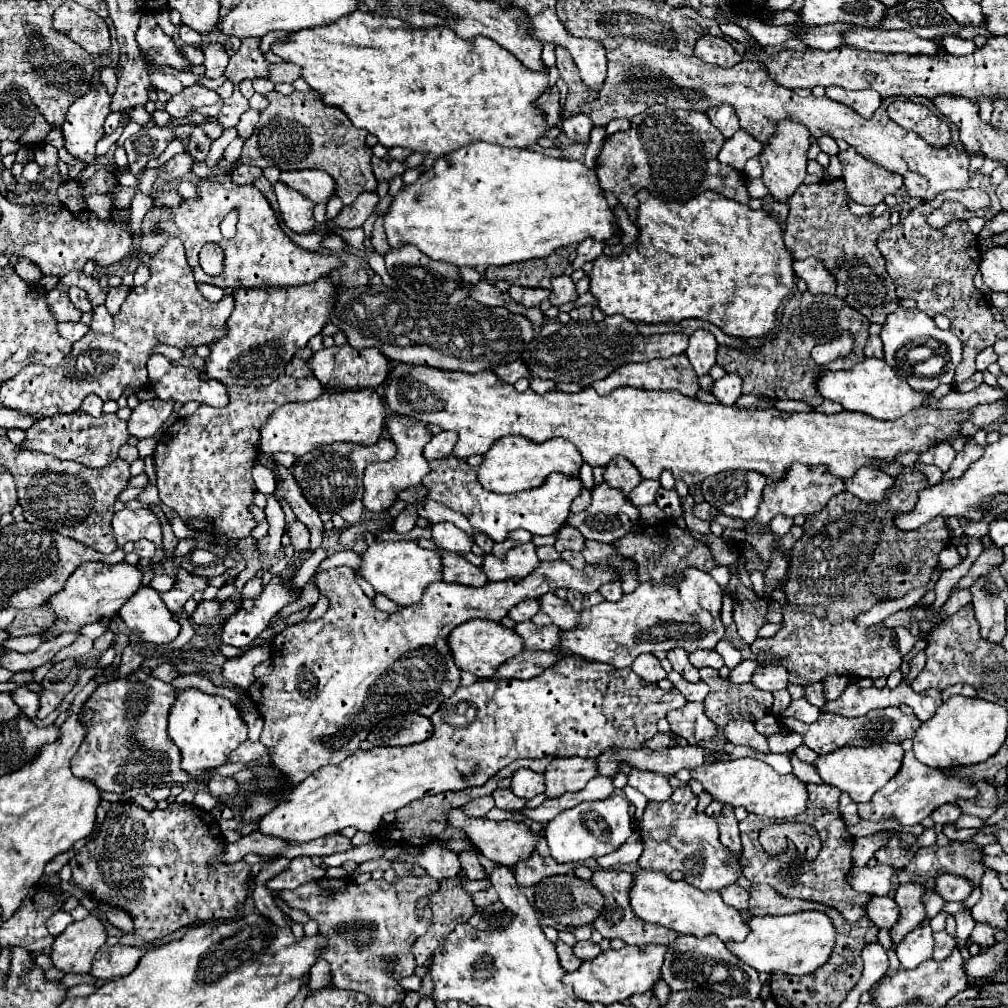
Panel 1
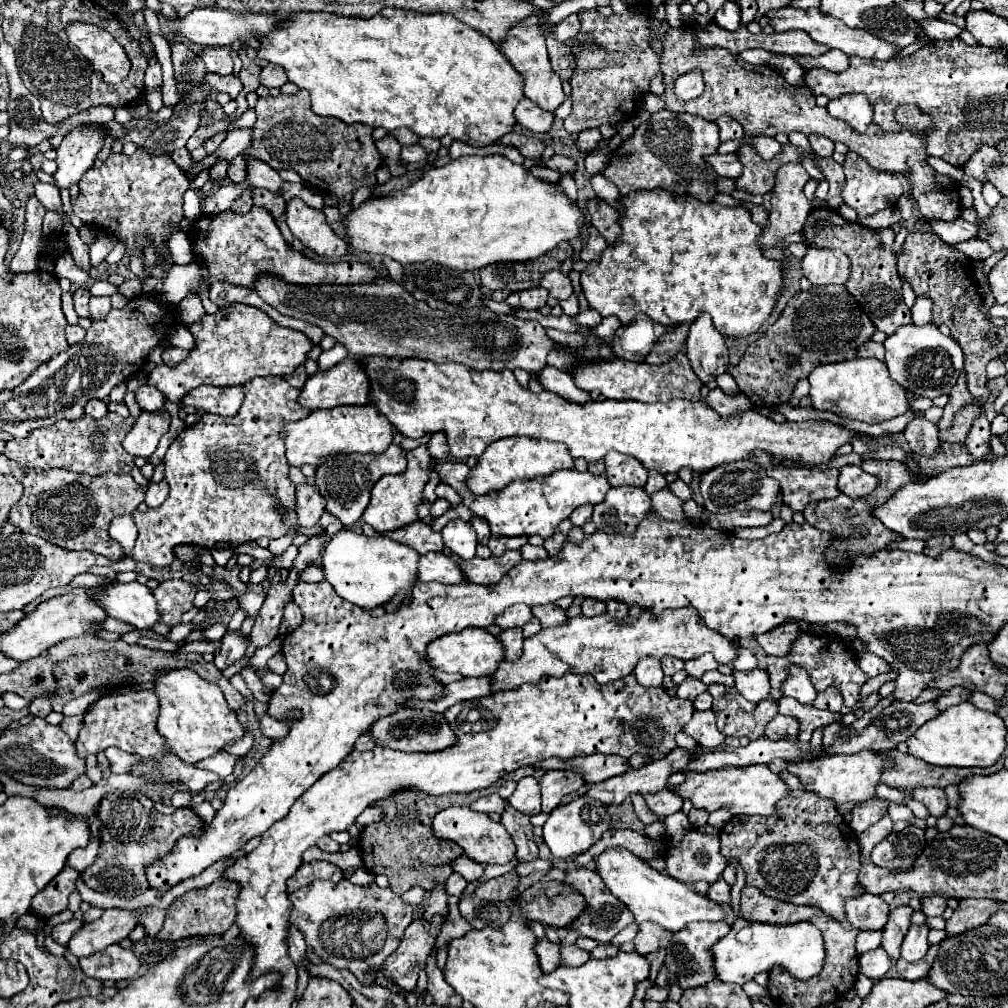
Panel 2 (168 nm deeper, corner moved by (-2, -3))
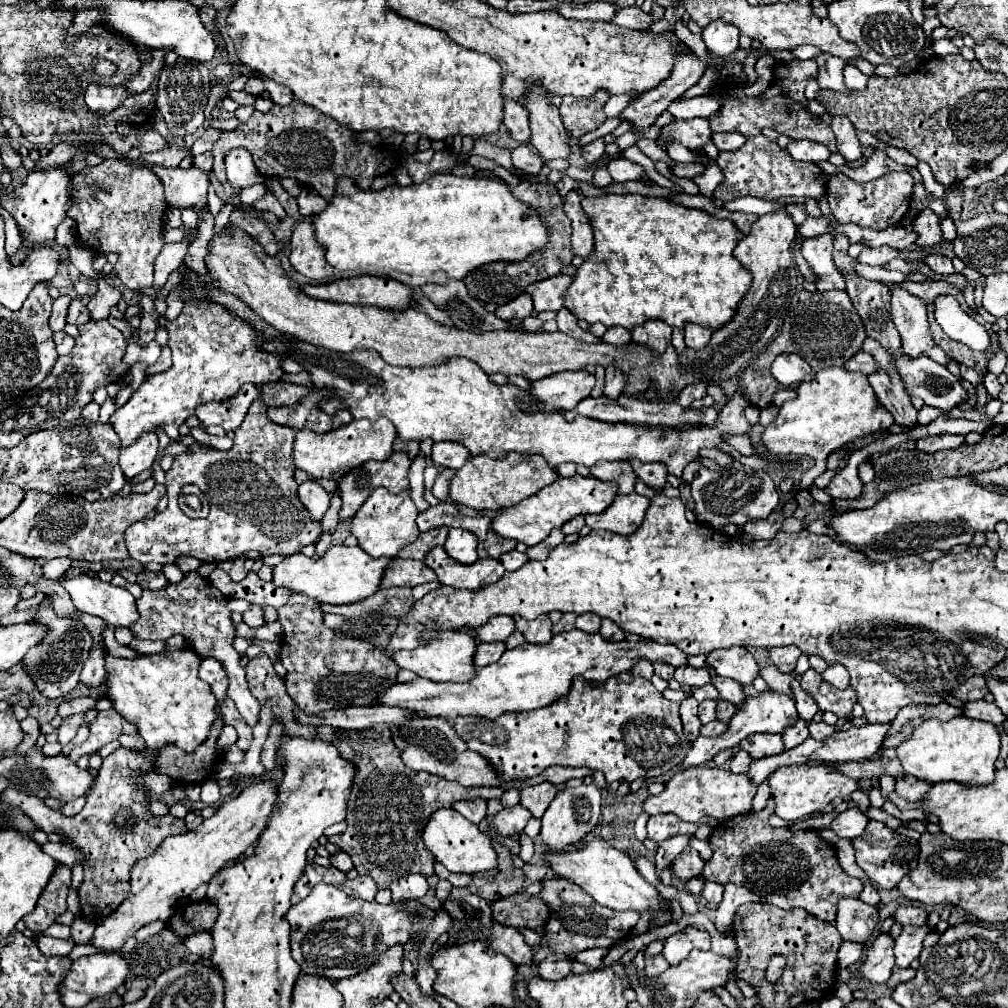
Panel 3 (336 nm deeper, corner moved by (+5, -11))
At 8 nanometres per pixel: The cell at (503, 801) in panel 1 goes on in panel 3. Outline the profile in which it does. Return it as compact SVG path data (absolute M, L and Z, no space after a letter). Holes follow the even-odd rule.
M475 799L475 801L461 801L461 803L453 803L453 809L459 811L465 819L469 819L471 823L479 825L485 819L487 813L487 801L483 799Z

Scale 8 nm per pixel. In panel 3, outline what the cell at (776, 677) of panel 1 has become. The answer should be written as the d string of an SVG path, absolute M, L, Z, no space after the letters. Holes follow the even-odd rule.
M715 677L711 679L711 683L715 685L715 689L719 691L719 697L733 703L733 705L741 705L749 695L743 691L743 685L737 683L735 679L727 679L727 677Z

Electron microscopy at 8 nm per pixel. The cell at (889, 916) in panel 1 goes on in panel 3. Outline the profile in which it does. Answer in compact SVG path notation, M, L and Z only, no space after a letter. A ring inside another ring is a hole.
M841 899L837 903L837 931L845 941L867 943L879 923L879 913L873 905L861 899Z

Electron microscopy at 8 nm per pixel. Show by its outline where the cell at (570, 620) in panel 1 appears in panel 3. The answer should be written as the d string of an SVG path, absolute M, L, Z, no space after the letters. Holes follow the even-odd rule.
M539 615L533 621L525 621L521 617L513 617L513 619L517 621L517 629L525 635L529 643L549 643L549 639L553 637L549 615Z

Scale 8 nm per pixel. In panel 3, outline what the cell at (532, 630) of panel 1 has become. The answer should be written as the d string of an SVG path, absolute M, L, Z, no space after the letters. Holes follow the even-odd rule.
M479 643L477 647L477 667L483 667L483 665L489 665L489 663L495 663L505 651L505 643Z

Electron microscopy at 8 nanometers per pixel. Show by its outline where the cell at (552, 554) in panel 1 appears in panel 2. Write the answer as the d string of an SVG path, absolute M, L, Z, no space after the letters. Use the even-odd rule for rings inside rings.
M526 543L526 545L520 549L520 553L522 553L524 559L546 559L546 557L548 557L548 553L546 553L544 547L534 547L534 545L530 545L530 543Z

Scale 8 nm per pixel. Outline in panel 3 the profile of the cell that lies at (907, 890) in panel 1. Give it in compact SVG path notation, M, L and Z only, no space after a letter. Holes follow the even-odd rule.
M881 933L875 937L875 941L869 945L863 965L861 965L861 975L873 983L885 983L891 977L891 969L895 965L895 955L893 955L893 943L895 939L889 933Z

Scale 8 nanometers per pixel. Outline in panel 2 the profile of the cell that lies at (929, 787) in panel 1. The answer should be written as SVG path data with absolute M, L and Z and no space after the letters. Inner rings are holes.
M870 799L868 803L860 803L852 809L852 821L850 821L850 827L856 835L864 833L870 825L874 825L882 813L886 811L886 801L880 801L880 799Z

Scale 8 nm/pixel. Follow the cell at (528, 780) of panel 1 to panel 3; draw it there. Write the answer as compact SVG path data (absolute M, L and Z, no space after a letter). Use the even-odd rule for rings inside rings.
M517 803L515 807L509 807L509 809L503 809L497 817L493 819L483 819L483 823L479 823L479 829L483 833L495 829L497 833L505 835L505 837L511 837L513 833L521 833L523 827L527 825L527 821L531 819L531 813L521 805Z

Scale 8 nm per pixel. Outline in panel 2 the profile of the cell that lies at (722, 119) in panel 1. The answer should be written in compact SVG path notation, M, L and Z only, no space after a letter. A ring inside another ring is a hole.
M724 115L716 121L716 125L720 127L720 141L730 141L730 139L742 139L744 137L744 129L740 127L740 123L736 123L736 119Z

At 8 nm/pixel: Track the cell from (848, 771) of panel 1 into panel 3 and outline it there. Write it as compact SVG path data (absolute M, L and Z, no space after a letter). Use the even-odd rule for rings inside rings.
M831 765L779 767L777 771L773 771L769 785L771 785L771 793L775 797L775 805L777 805L775 813L787 821L797 821L807 815L813 815L813 813L825 809L827 805L831 805L833 801L847 799L853 791L859 789L859 783L855 779L843 775L841 771L837 771Z

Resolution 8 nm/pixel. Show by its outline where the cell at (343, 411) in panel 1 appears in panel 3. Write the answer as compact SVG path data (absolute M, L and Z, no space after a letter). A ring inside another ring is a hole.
M353 419L351 423L331 429L329 433L313 433L309 429L299 429L295 435L293 445L293 465L295 469L301 469L309 473L311 477L327 477L327 479L339 479L345 475L345 471L375 459L383 461L393 453L393 441L397 433L393 431L391 423L369 423L367 419Z

